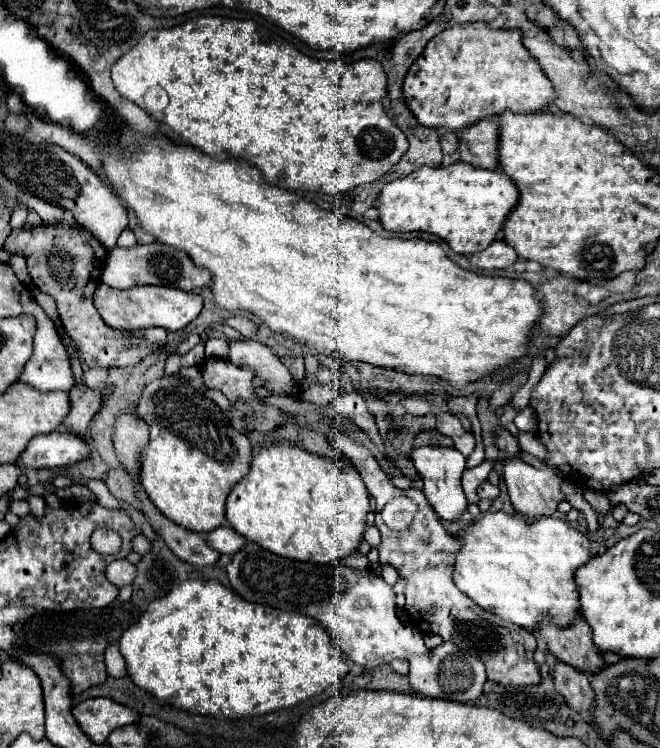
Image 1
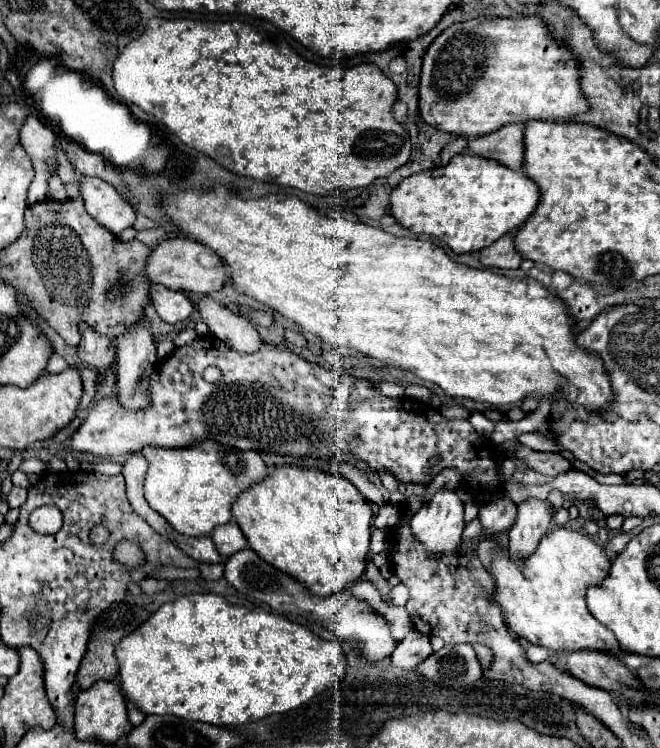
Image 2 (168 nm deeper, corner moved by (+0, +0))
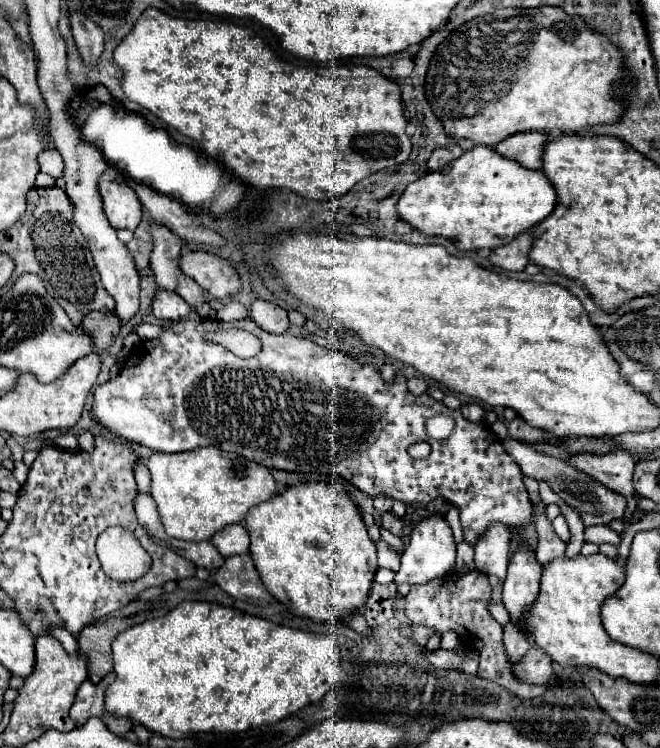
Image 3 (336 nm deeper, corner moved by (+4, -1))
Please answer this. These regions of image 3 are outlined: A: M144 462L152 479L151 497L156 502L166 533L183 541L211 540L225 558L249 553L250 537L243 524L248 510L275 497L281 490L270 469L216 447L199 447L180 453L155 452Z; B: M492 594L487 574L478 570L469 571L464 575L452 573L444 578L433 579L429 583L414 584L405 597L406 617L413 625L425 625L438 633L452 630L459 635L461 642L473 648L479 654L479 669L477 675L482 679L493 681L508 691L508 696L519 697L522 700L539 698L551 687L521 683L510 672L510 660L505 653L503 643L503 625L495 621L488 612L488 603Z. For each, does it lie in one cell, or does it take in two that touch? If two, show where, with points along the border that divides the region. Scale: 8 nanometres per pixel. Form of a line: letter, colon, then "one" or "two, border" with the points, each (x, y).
A: two, border (242, 523), (236, 522), (222, 527), (211, 539)
B: one

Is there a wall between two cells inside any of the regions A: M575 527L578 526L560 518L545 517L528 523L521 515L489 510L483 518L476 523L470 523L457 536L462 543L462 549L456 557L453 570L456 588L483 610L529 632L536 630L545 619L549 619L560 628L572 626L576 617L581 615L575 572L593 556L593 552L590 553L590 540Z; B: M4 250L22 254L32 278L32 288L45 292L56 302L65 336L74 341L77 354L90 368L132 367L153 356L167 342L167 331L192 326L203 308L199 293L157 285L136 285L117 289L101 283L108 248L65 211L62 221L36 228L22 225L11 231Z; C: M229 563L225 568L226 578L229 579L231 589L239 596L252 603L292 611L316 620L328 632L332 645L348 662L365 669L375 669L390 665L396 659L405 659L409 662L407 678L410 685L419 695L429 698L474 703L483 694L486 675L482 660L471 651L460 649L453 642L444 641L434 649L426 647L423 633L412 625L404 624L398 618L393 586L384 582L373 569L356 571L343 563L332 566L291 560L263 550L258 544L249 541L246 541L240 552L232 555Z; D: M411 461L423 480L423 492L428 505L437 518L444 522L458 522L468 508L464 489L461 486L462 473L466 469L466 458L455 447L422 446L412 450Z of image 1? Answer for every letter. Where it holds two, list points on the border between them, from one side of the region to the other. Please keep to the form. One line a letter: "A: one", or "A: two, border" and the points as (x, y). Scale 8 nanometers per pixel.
A: one
B: two, border (100, 282), (94, 289), (92, 302), (109, 325), (126, 330), (159, 326), (166, 331)
C: one
D: one

